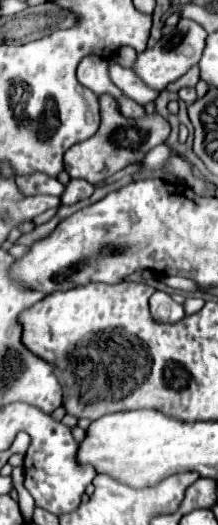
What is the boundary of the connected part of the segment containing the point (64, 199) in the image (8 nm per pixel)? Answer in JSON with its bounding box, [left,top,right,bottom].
[61,179,93,205]

